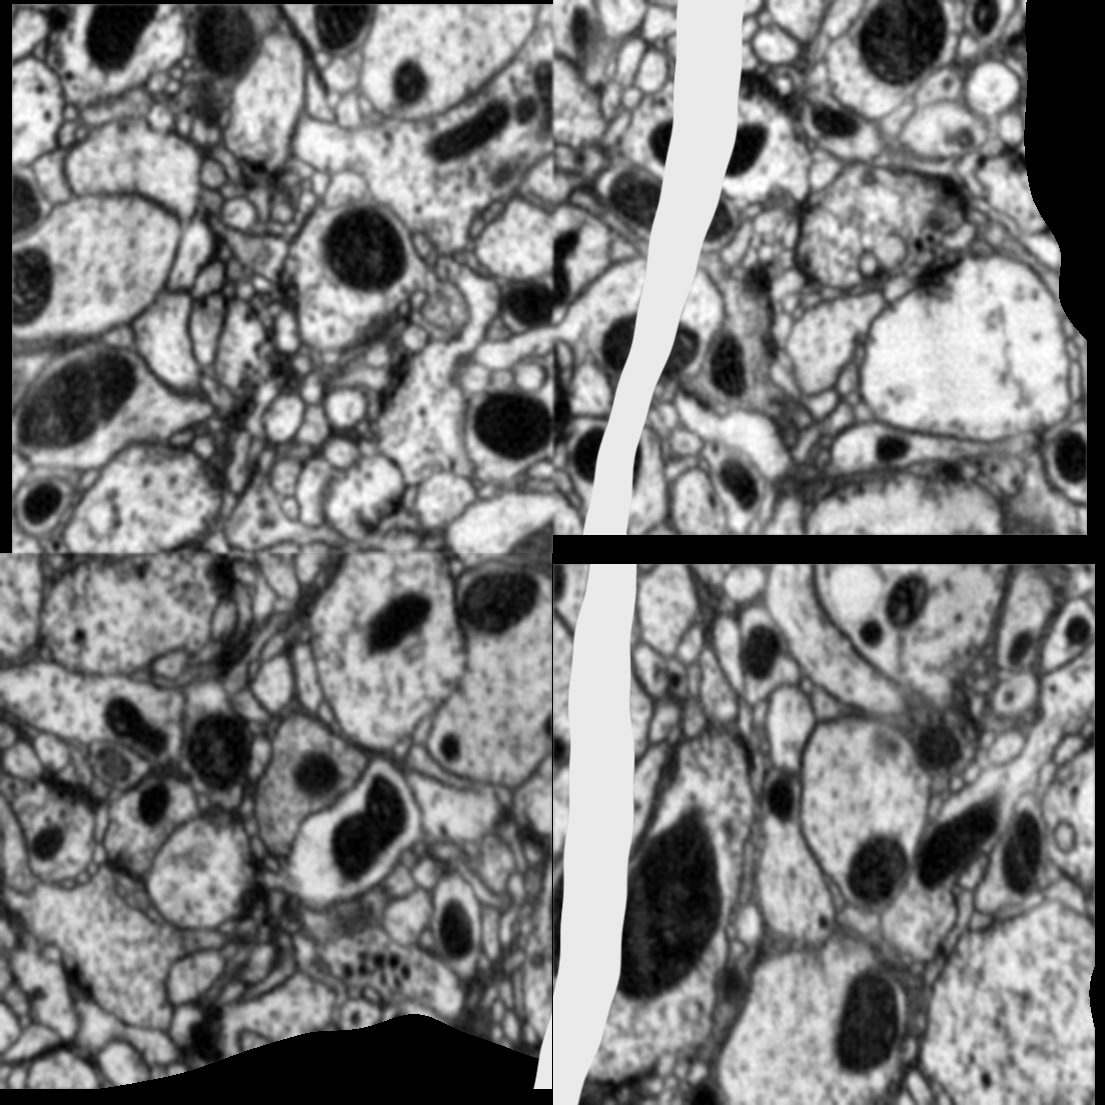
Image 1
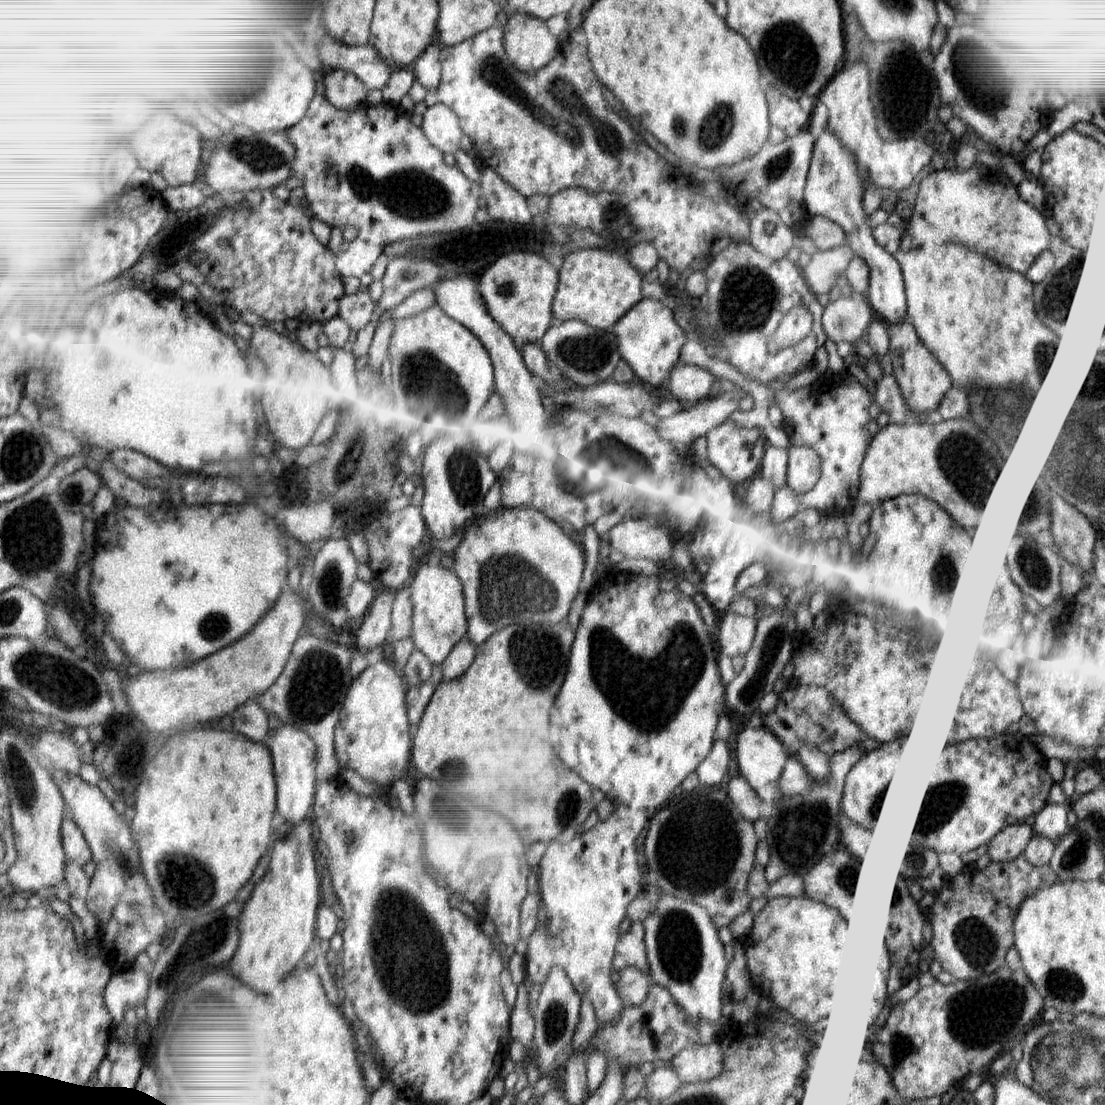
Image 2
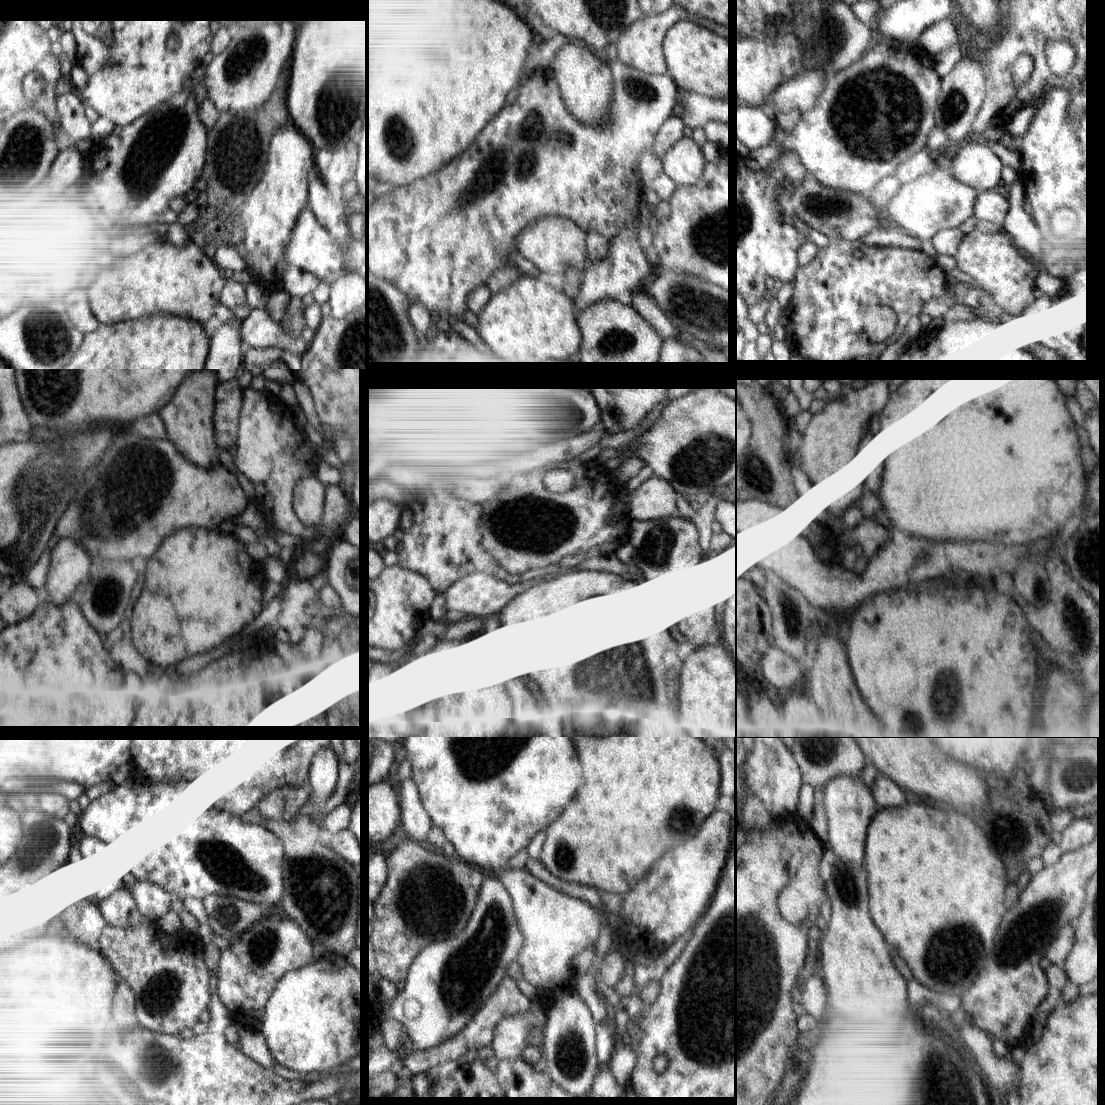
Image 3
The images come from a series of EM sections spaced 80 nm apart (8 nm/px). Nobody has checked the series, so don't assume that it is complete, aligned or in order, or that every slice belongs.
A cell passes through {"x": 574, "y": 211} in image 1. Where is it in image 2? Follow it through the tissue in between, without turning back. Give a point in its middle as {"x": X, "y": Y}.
{"x": 516, "y": 291}

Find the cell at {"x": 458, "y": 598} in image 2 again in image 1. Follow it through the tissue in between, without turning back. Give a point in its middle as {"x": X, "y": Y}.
{"x": 668, "y": 607}

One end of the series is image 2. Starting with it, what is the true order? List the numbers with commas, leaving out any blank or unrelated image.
2, 3, 1

